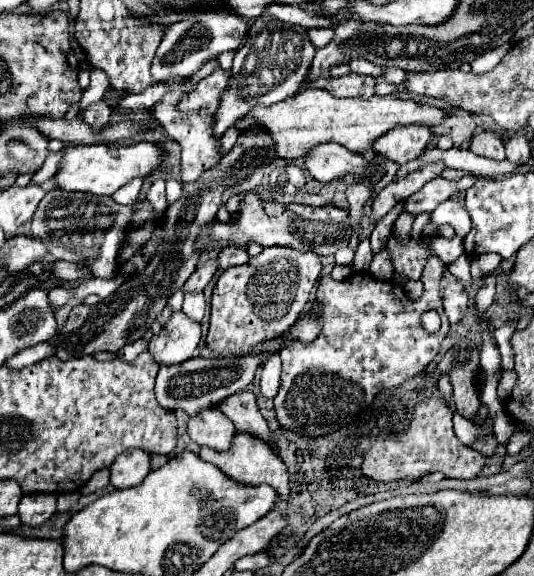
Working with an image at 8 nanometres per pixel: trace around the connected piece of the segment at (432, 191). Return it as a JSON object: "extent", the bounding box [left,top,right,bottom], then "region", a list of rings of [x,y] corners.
{"extent":[405,176,475,214],"region":[[[463,176],[459,180],[445,180],[445,178],[433,178],[429,180],[419,192],[415,192],[413,196],[409,196],[405,210],[411,214],[419,214],[419,212],[431,212],[439,202],[445,202],[449,198],[453,198],[457,192],[465,192],[474,184],[475,176]]]}

